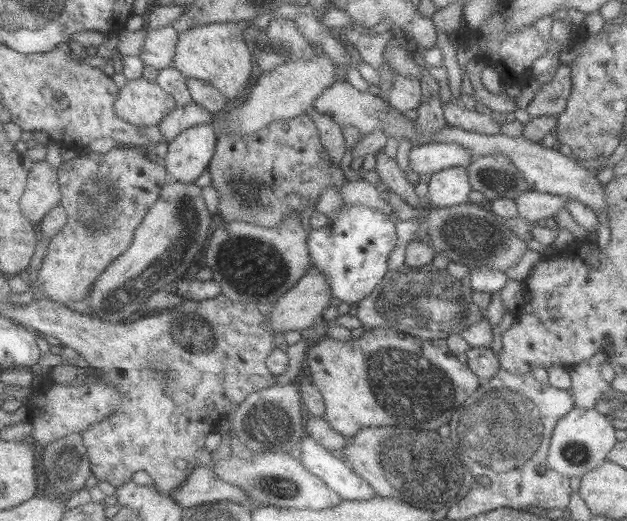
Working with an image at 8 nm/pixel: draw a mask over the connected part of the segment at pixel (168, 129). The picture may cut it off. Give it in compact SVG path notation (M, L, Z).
M192 100L184 106L175 107L158 125L166 136L166 142L170 143L188 128L212 123L215 115L197 101Z

